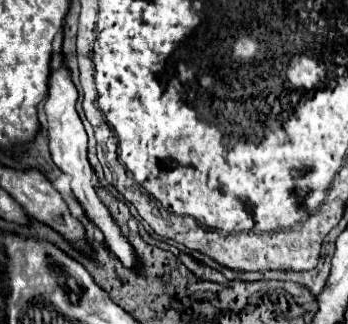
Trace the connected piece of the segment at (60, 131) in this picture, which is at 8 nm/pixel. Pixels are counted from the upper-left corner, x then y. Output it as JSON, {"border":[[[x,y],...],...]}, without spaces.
{"border":[[[61,53],[61,63],[59,67],[51,65],[51,75],[49,75],[49,95],[47,95],[47,103],[45,103],[45,113],[47,113],[47,131],[49,131],[49,149],[51,149],[51,157],[53,163],[71,177],[71,189],[75,199],[81,203],[81,207],[85,209],[85,215],[99,227],[99,231],[103,233],[105,245],[123,261],[125,267],[135,267],[137,259],[133,255],[133,247],[129,245],[127,237],[121,233],[121,229],[115,225],[115,221],[111,219],[107,207],[101,203],[101,199],[95,193],[93,187],[93,177],[91,177],[91,165],[87,161],[87,133],[83,129],[81,117],[75,109],[79,99],[79,91],[75,89],[73,81],[71,81],[71,69],[67,67],[67,61]]]}

